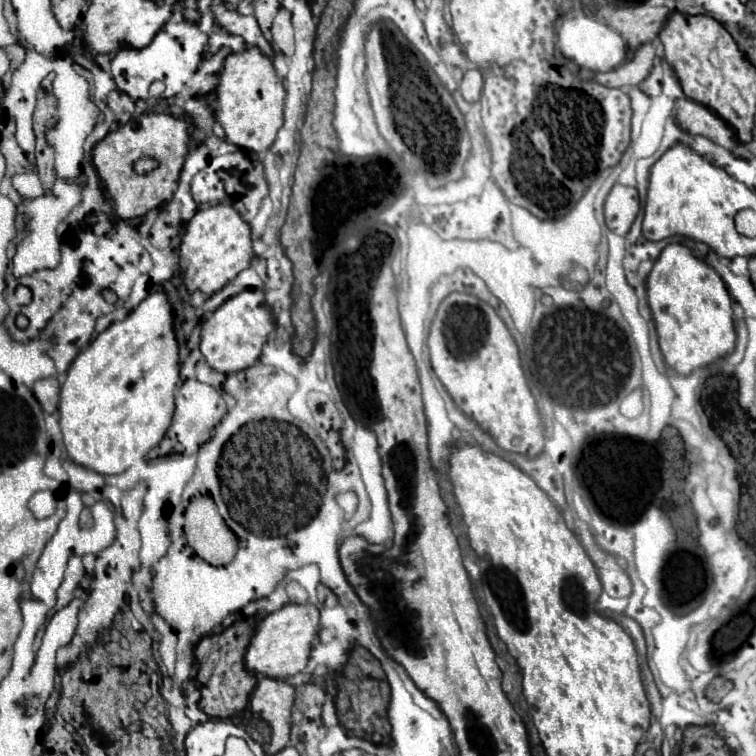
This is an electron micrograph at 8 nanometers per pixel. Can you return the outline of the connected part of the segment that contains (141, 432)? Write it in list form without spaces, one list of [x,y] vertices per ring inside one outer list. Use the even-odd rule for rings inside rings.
[[[166,292],[150,294],[124,320],[110,324],[92,344],[82,350],[68,370],[60,392],[62,420],[60,428],[68,456],[94,472],[120,474],[136,460],[142,460],[164,438],[174,416],[174,392],[180,380],[180,350],[174,334],[174,310]]]

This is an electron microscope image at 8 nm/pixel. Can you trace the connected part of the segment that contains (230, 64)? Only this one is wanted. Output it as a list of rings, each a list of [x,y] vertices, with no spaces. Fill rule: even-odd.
[[[256,46],[246,48],[244,52],[230,54],[224,62],[214,102],[216,122],[224,128],[228,142],[234,142],[242,150],[262,154],[272,146],[284,124],[284,98],[286,88],[276,76],[272,60]]]

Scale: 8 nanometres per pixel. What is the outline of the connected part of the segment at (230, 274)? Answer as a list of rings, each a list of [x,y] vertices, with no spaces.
[[[214,204],[200,208],[186,224],[186,234],[178,248],[180,266],[184,268],[184,284],[188,290],[202,290],[214,294],[234,280],[244,268],[252,264],[252,230],[248,222],[232,204]]]

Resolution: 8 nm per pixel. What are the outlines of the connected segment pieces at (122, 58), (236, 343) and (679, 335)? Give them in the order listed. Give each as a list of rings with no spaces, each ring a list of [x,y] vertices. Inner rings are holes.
[[[182,20],[182,22],[168,22],[166,28],[162,28],[154,40],[146,48],[128,48],[122,46],[114,58],[112,58],[112,76],[118,86],[118,90],[126,92],[134,100],[146,100],[148,98],[148,86],[154,80],[162,80],[166,84],[164,98],[176,96],[196,74],[198,64],[202,62],[204,48],[208,44],[208,34],[204,34],[196,22]]]
[[[250,288],[226,300],[218,310],[210,314],[210,318],[204,320],[200,350],[206,362],[218,372],[244,370],[258,362],[260,352],[268,342],[268,336],[276,330],[276,326],[278,322],[274,318],[272,306],[266,302],[264,290]]]
[[[674,242],[662,250],[646,278],[646,292],[660,350],[666,364],[678,374],[690,374],[734,350],[736,330],[728,288],[720,274],[696,258],[688,246]]]

